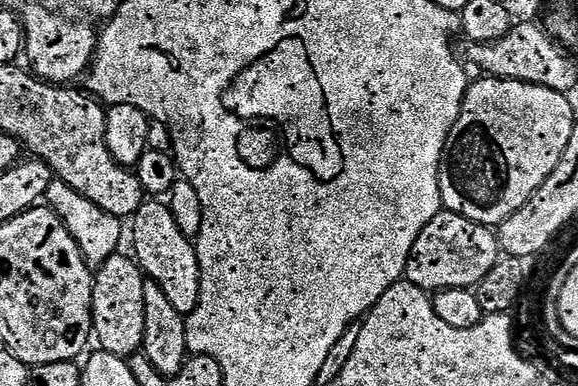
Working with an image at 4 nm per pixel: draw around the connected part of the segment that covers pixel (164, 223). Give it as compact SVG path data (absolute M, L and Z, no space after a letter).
M158 199L143 200L132 218L132 224L134 224L132 253L142 266L143 274L162 288L168 303L172 303L172 307L176 307L178 313L188 315L196 311L202 290L198 251L195 242L186 237L184 231L180 231L169 204Z

